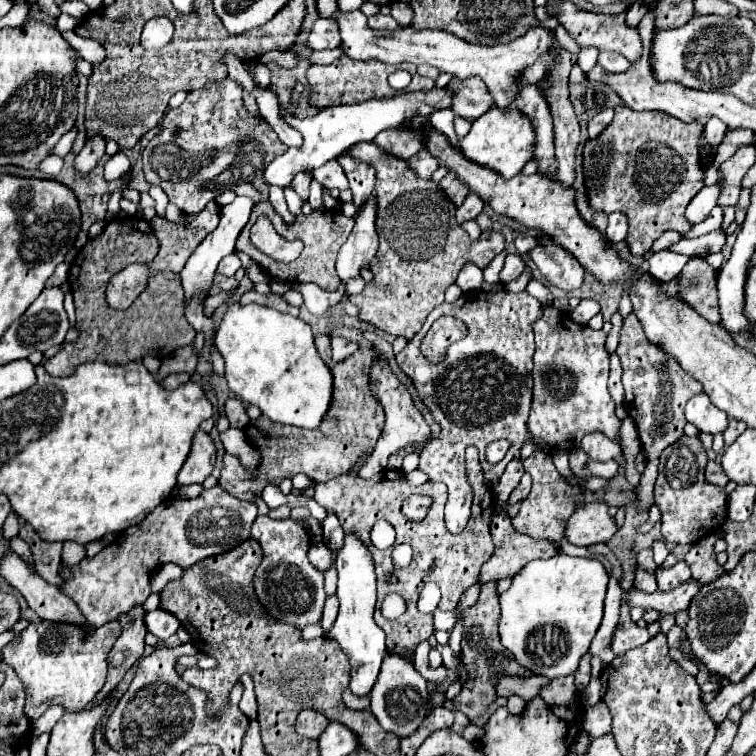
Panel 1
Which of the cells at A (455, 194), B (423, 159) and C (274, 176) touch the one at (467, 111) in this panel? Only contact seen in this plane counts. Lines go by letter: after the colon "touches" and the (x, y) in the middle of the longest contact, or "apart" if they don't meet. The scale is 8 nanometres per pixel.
A: apart
B: apart
C: touches (452, 100)

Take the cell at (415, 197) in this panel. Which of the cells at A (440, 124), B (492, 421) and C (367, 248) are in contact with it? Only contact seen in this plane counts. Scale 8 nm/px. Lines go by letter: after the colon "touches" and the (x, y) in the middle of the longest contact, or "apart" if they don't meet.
A: apart
B: touches (425, 319)
C: touches (376, 229)

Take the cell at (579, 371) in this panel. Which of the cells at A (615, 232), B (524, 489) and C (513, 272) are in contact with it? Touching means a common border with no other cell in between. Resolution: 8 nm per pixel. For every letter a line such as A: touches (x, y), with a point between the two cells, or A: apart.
A: apart
B: apart
C: apart

